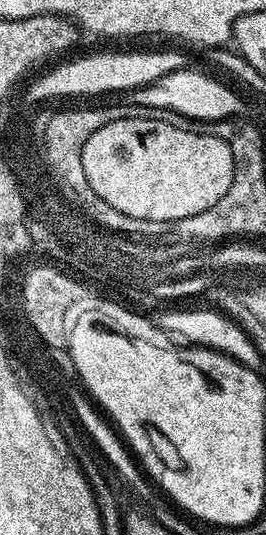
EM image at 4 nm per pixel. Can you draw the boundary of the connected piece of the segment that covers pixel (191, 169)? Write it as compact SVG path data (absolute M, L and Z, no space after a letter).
M122 119L104 124L84 144L84 175L102 201L140 220L174 221L196 216L232 184L232 146L214 134L172 128L161 120Z

